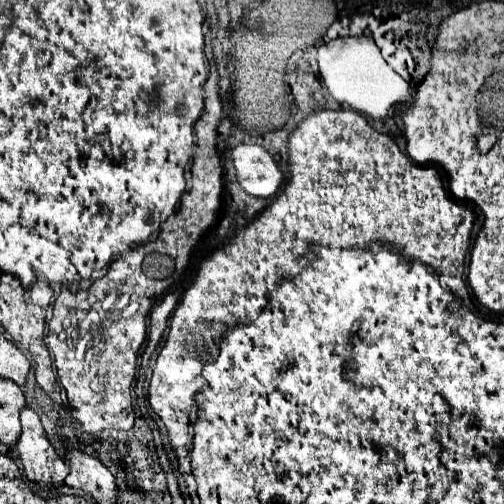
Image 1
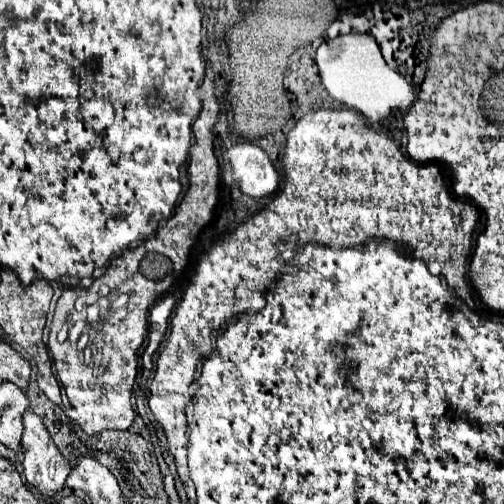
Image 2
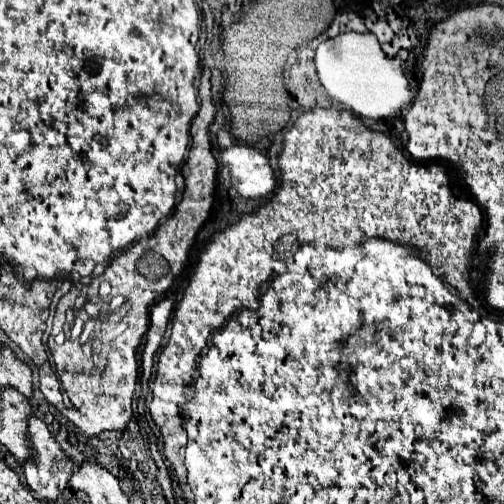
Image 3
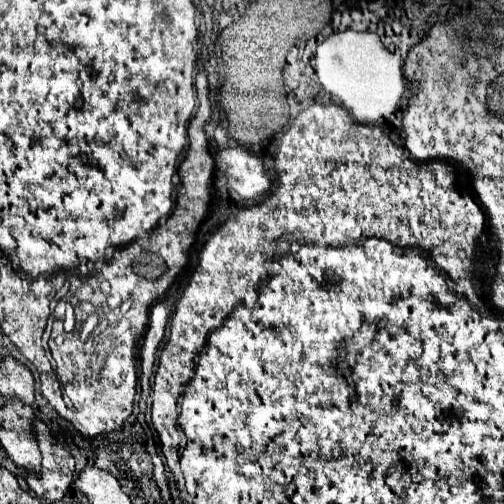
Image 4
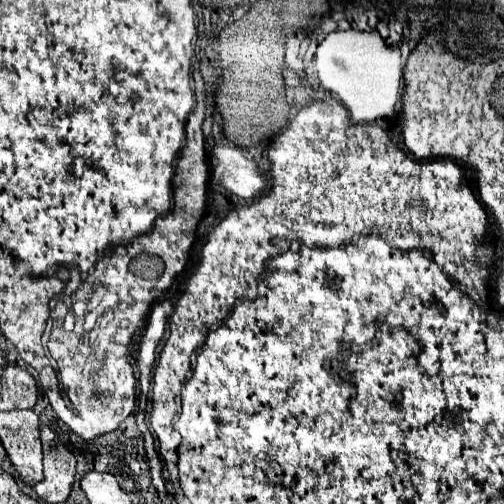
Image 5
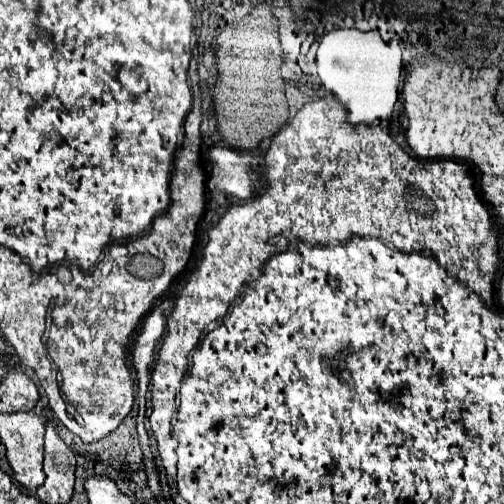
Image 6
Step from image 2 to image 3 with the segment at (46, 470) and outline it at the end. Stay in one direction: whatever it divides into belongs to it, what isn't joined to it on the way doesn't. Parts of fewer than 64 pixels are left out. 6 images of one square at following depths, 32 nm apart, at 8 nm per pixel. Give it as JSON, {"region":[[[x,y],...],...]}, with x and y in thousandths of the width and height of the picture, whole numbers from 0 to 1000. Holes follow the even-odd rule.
{"region":[[[71,825],[56,829],[56,873],[71,889],[75,909],[48,921],[52,956],[75,988],[111,992],[147,940],[147,917],[115,885],[91,841]]]}

